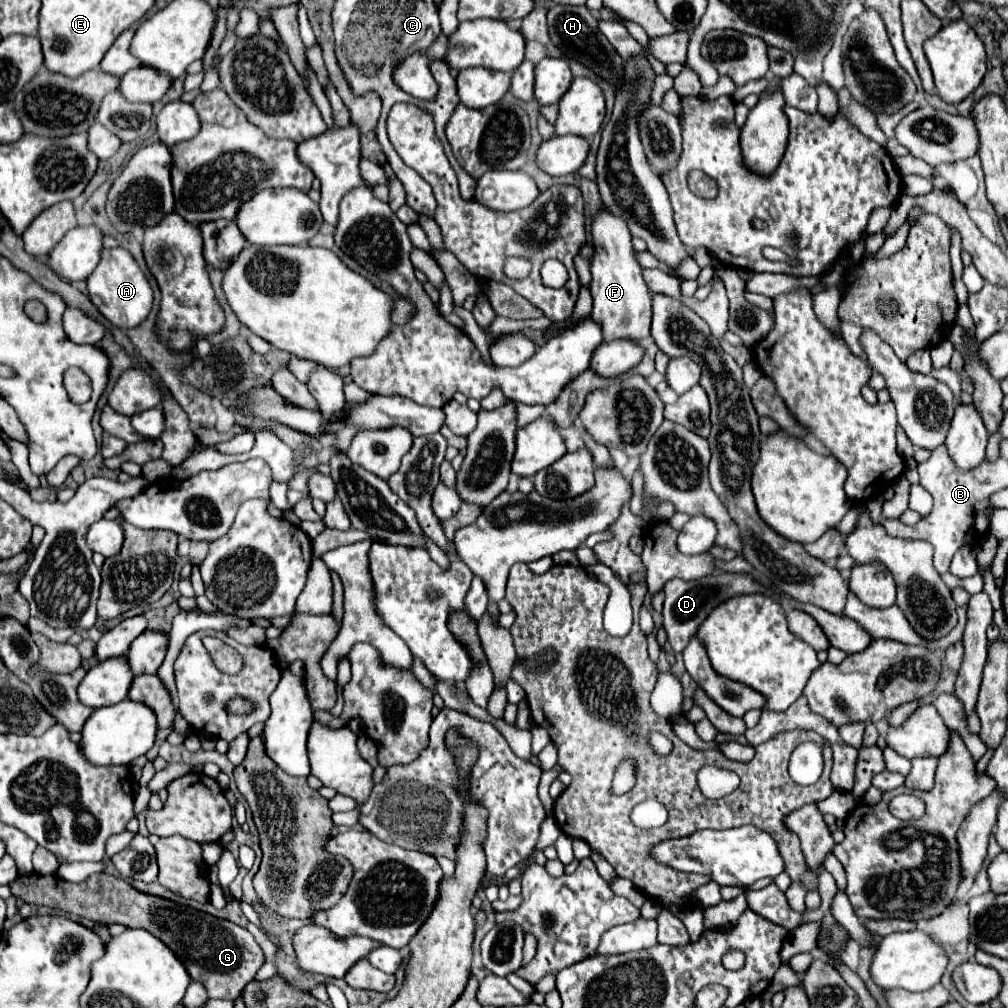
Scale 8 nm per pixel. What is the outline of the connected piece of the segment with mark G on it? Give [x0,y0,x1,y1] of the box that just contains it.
[9,874,265,1000]

